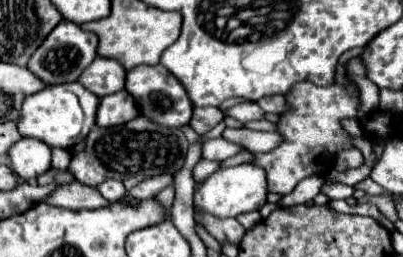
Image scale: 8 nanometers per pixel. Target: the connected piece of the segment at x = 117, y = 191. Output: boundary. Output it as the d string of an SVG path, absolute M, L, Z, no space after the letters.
M107 180L107 182L101 182L97 186L97 190L107 198L110 202L121 200L123 196L128 194L124 185L121 182L115 182L115 180Z

